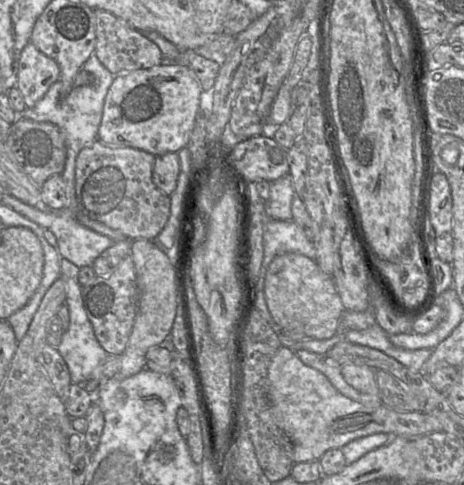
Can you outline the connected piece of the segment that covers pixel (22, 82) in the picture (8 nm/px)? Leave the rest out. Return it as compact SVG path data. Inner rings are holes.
M29 42L20 56L16 83L26 107L34 107L59 78L60 68L57 62Z

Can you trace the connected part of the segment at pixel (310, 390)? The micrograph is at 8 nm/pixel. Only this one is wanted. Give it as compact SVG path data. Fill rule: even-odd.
M281 347L269 365L268 374L269 399L271 413L277 426L285 433L293 445L294 463L319 461L323 454L330 450L343 447L348 442L376 434L386 433L395 436L422 436L442 431L440 421L434 416L423 412L398 412L381 404L378 407L367 407L342 395L327 377L320 371L305 365L295 351Z

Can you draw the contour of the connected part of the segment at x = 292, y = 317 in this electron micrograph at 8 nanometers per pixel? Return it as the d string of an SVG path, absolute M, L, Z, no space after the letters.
M297 253L276 256L266 271L264 295L274 321L284 330L319 340L337 333L344 307L333 277L324 273L315 260Z

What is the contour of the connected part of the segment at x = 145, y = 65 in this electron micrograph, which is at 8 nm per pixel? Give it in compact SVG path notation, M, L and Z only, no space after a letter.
M94 9L94 14L96 16L96 47L94 54L114 76L141 69L151 69L165 62L160 48L144 33L108 11Z

